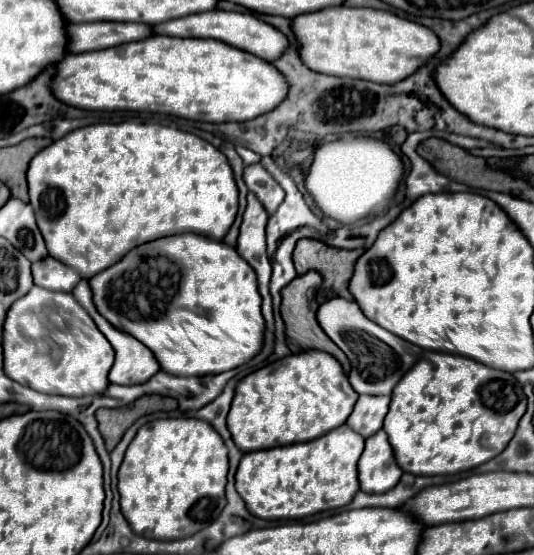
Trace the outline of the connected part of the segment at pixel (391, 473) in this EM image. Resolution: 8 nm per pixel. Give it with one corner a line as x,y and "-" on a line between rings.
381,429
377,431
375,435
367,437
365,439
365,451
359,459
359,483
361,483
361,489
365,493
385,493
389,489
393,489
397,485
397,481
401,479
403,471
399,469
395,457
393,457
393,449
387,441
387,433

